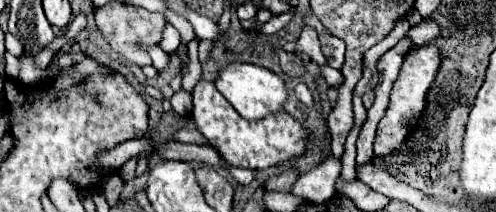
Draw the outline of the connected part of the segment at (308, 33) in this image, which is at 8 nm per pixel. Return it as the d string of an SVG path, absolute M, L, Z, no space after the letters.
M304 26L302 28L302 36L296 42L286 43L282 49L286 50L286 52L308 54L320 66L328 66L328 58L324 56L322 46L320 46L320 40L318 40L318 34L316 34L316 30L312 26Z

